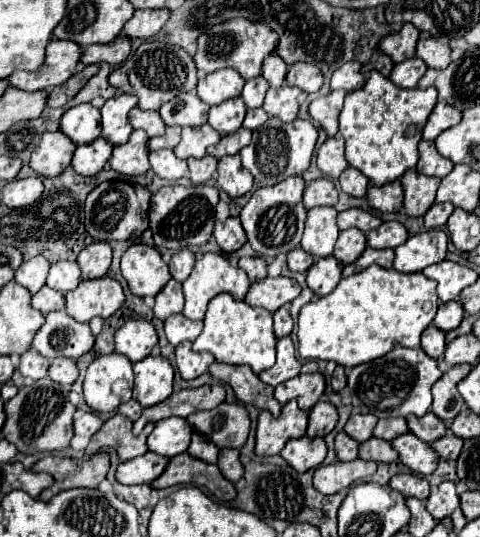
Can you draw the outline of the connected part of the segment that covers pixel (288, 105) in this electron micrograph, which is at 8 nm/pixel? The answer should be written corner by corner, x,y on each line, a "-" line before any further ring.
280,86
280,88
270,88
264,100
264,110
268,116
280,118
282,122
292,122
298,116
298,96
300,90
292,86

